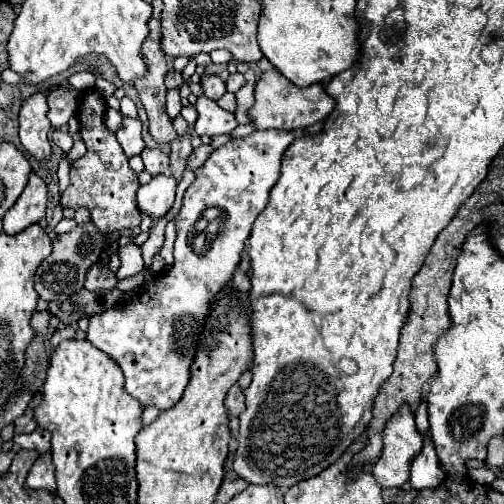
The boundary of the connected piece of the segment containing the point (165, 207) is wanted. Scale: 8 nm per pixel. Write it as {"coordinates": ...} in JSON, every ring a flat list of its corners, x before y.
{"coordinates":[[154,175,148,185,138,189,138,209,150,217,166,215,174,205,176,185,178,181,172,175]]}

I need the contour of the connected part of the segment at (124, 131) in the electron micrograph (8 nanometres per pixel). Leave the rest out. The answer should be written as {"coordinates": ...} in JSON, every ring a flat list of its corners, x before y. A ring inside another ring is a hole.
{"coordinates":[[124,119,122,127,116,131,118,143,122,145,124,153,128,157,140,155,144,151,144,139,142,139,142,123,140,119]]}

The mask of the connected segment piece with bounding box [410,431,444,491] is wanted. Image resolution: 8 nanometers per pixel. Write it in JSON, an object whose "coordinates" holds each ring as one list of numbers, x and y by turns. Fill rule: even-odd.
{"coordinates":[[430,431,424,435,424,447,420,451,420,455,412,461,410,467,410,485,418,491,422,489,434,489,444,481,444,473,438,465,438,457,436,457,436,449,432,443,432,435]]}

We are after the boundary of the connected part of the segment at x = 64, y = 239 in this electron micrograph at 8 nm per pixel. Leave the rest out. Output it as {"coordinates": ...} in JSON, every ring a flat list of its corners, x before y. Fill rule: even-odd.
{"coordinates":[[86,223,84,227,78,225,70,233,58,235,52,241,52,253,40,263,36,277,34,277,34,289,42,301,66,301,70,295,82,289,84,275,90,265,94,265,102,253,104,247,104,233,96,229,94,223]]}

